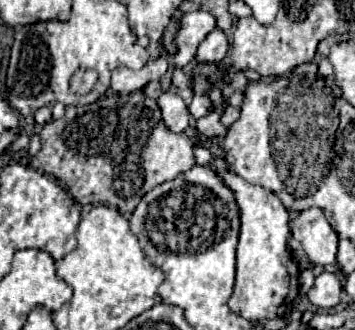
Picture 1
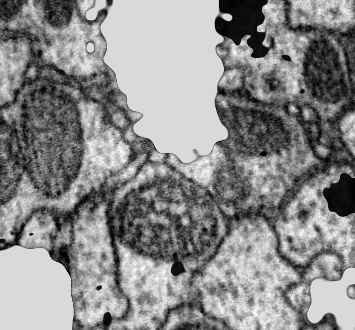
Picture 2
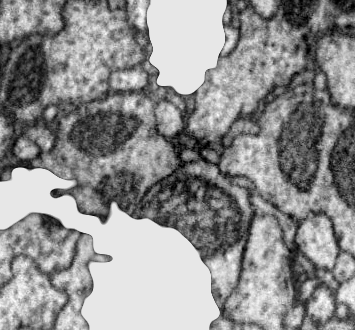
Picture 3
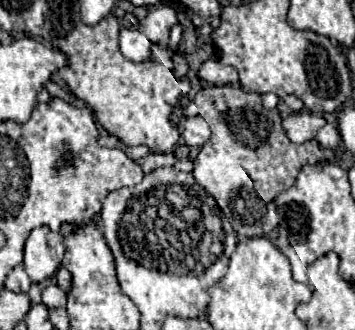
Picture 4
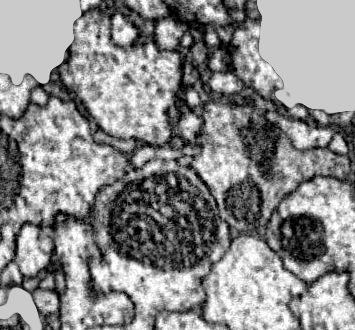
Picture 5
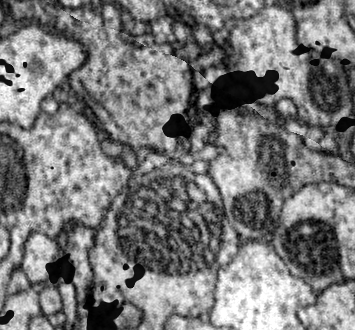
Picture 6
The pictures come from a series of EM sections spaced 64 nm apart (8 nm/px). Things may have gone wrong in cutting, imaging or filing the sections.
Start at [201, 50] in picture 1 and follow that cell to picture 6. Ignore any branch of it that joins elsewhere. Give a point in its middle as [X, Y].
[113, 17]

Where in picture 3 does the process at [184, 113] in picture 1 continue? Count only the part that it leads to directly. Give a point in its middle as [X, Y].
[169, 121]

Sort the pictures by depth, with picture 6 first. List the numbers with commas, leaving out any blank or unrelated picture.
6, 5, 4, 3, 2, 1

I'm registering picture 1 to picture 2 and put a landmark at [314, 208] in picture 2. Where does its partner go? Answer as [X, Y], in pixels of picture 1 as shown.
[40, 208]

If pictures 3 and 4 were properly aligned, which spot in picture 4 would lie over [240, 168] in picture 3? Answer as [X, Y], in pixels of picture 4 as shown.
[121, 177]

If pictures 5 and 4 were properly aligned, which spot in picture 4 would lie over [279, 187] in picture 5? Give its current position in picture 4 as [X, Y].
[272, 178]

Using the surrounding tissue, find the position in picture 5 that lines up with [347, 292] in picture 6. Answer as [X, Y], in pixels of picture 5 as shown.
[339, 288]

